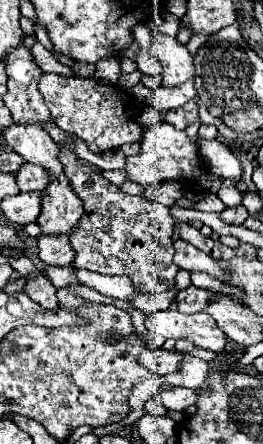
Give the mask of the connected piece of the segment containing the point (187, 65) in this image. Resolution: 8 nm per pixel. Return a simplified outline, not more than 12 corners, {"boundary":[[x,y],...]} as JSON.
{"boundary":[[153,30],[163,86],[195,76],[193,56],[175,38]]}

